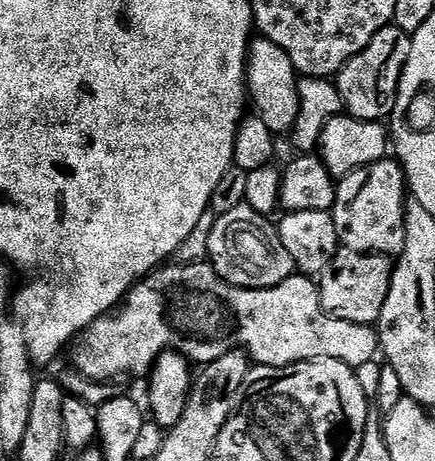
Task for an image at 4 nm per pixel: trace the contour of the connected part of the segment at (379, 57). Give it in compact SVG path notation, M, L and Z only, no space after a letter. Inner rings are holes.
M390 24L382 31L378 31L378 35L374 35L374 39L370 39L368 46L357 57L344 64L344 68L340 70L334 84L336 90L340 92L340 99L347 116L357 117L359 121L374 121L377 123L387 122L391 118L396 106L396 92L400 86L400 76L404 70L406 59L410 55L411 46L411 36L403 33L401 29L397 29L395 24Z

